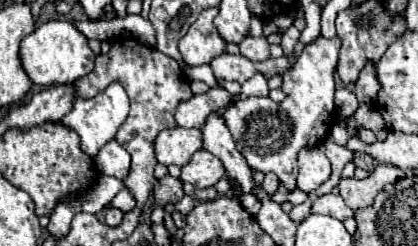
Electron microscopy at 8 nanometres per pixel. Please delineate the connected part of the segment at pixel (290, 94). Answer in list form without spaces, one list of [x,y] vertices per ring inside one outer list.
[[[319,36],[317,40],[309,42],[303,52],[299,54],[299,58],[295,60],[293,67],[283,76],[281,89],[285,94],[282,102],[273,102],[271,98],[245,98],[235,102],[233,106],[233,140],[237,144],[237,150],[245,156],[247,164],[253,170],[261,170],[261,172],[275,172],[279,176],[279,180],[283,182],[283,186],[293,192],[297,190],[297,152],[303,146],[313,146],[317,142],[321,142],[321,138],[327,136],[327,130],[333,122],[333,114],[335,112],[335,70],[337,70],[337,56],[341,50],[341,38],[325,38]]]

